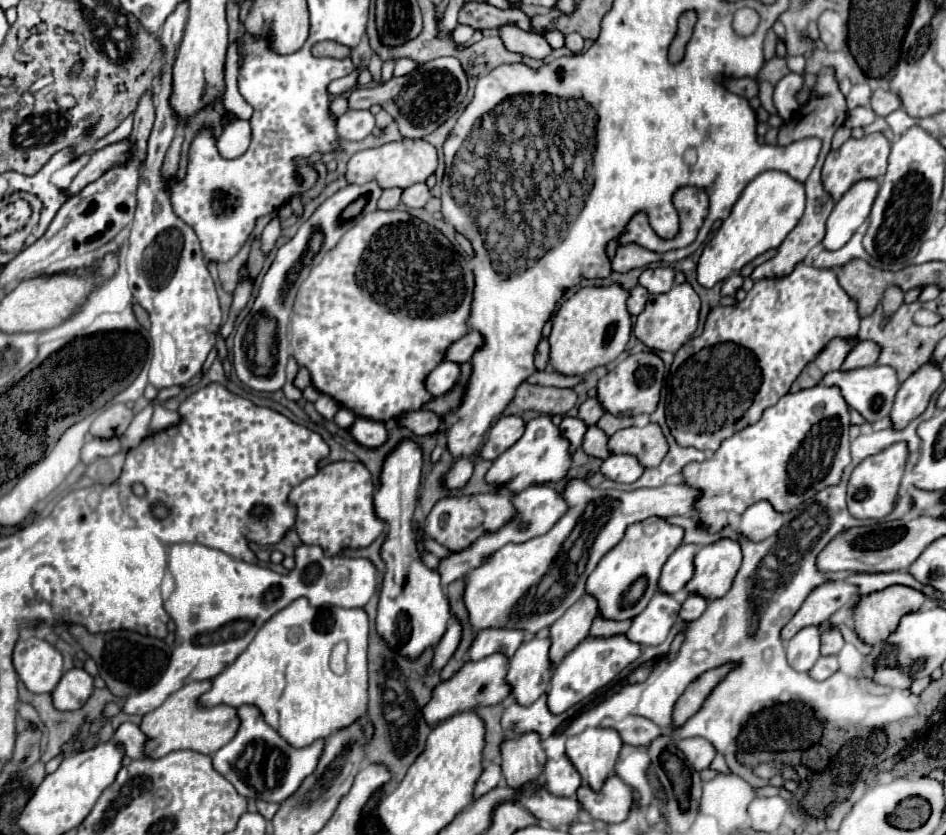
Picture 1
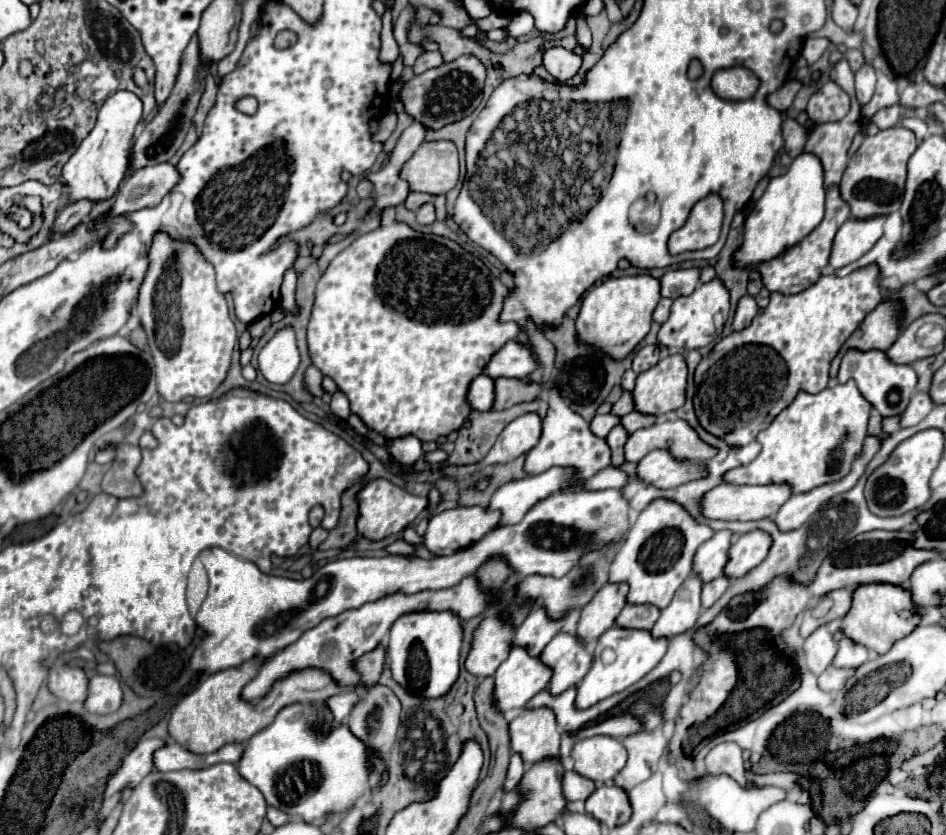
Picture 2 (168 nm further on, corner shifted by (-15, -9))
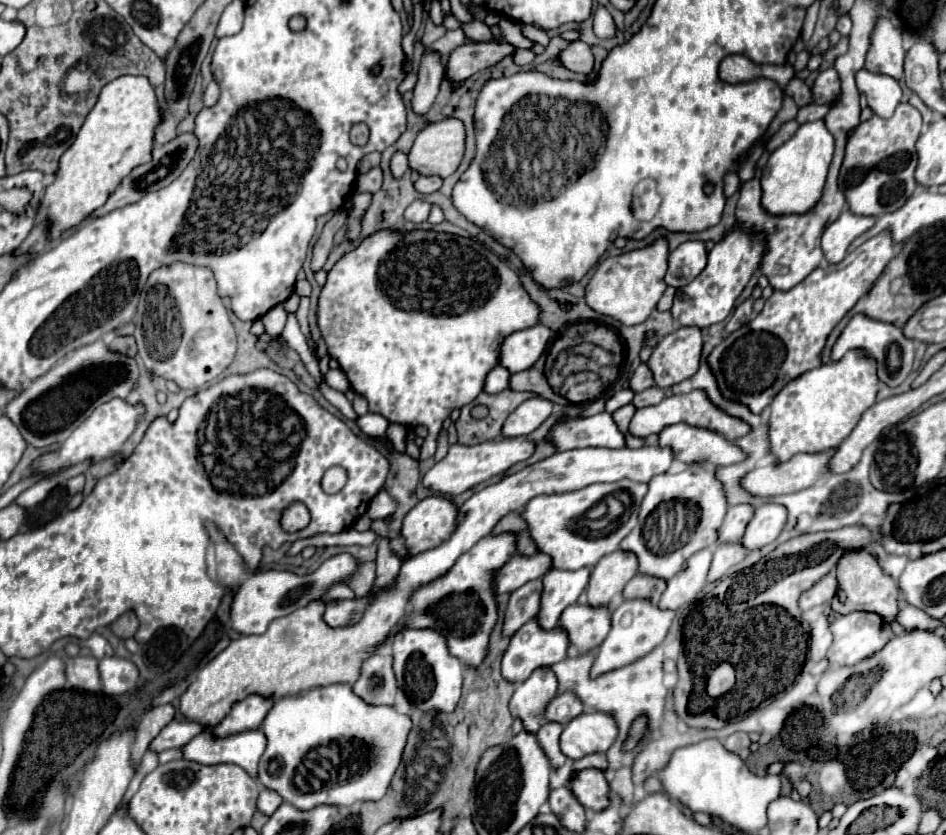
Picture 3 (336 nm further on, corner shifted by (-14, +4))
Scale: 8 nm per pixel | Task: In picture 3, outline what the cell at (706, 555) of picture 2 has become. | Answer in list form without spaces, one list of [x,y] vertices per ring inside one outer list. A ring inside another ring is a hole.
[[[733,505],[727,509],[725,521],[719,527],[719,541],[717,543],[731,543],[731,541],[741,541],[745,525],[753,517],[753,507],[751,505]]]

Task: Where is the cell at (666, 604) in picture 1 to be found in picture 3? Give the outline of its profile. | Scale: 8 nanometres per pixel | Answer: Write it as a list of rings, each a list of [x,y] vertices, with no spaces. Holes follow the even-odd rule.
[[[701,549],[699,553],[695,553],[687,561],[687,565],[671,581],[667,581],[667,589],[659,601],[659,609],[675,611],[687,603],[693,603],[707,583],[711,557],[713,549]]]

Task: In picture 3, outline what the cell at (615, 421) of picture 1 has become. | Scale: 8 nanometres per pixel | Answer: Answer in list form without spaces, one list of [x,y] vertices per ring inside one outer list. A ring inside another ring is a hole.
[[[649,387],[649,389],[645,389],[645,391],[641,391],[641,393],[635,395],[633,405],[635,405],[637,409],[641,409],[641,407],[651,407],[651,405],[657,405],[659,401],[663,401],[663,397],[665,397],[665,391],[663,391],[663,389],[659,389],[659,387]]]

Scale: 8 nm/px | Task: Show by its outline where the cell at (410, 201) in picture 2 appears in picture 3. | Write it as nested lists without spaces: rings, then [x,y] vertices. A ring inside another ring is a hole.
[[[419,177],[419,179],[415,181],[415,191],[423,193],[423,195],[429,195],[429,193],[439,191],[441,183],[443,183],[443,181],[441,181],[439,177]]]

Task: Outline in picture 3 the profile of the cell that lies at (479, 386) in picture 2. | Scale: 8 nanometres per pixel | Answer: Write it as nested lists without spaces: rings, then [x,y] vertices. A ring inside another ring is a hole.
[[[495,365],[495,367],[487,373],[487,377],[485,377],[483,391],[485,391],[485,393],[501,393],[503,389],[509,387],[509,377],[511,377],[511,373],[509,373],[505,367]]]

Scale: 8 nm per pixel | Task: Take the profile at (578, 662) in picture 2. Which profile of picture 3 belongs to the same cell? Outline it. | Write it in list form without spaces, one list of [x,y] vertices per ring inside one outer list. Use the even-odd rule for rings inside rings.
[[[569,605],[559,617],[559,629],[569,637],[569,643],[577,647],[579,653],[597,649],[611,629],[611,611],[607,607],[589,605]]]

